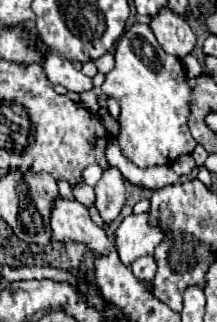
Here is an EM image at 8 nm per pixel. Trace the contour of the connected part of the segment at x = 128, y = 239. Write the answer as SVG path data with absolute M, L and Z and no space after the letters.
M149 213L129 215L123 219L119 229L115 231L115 245L119 251L119 259L123 265L131 265L137 257L149 255L167 237L169 231L163 227L155 227L149 221Z

